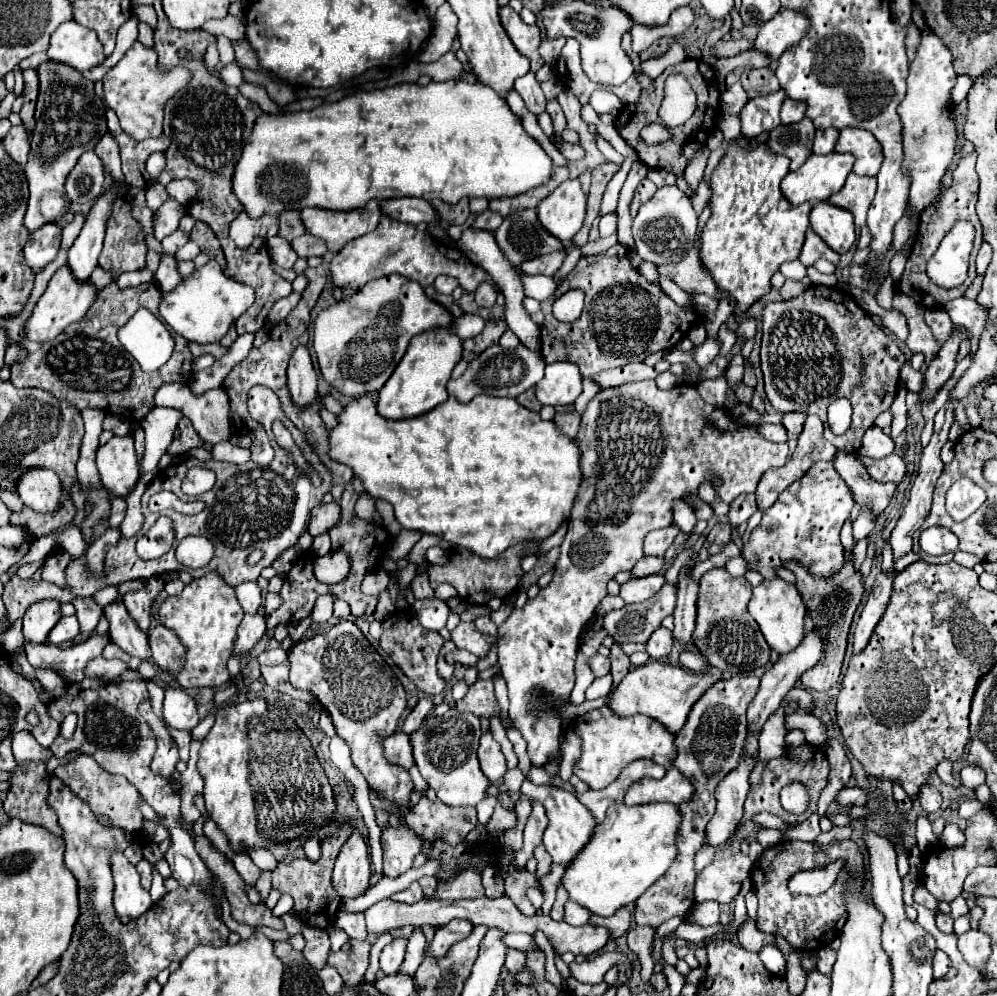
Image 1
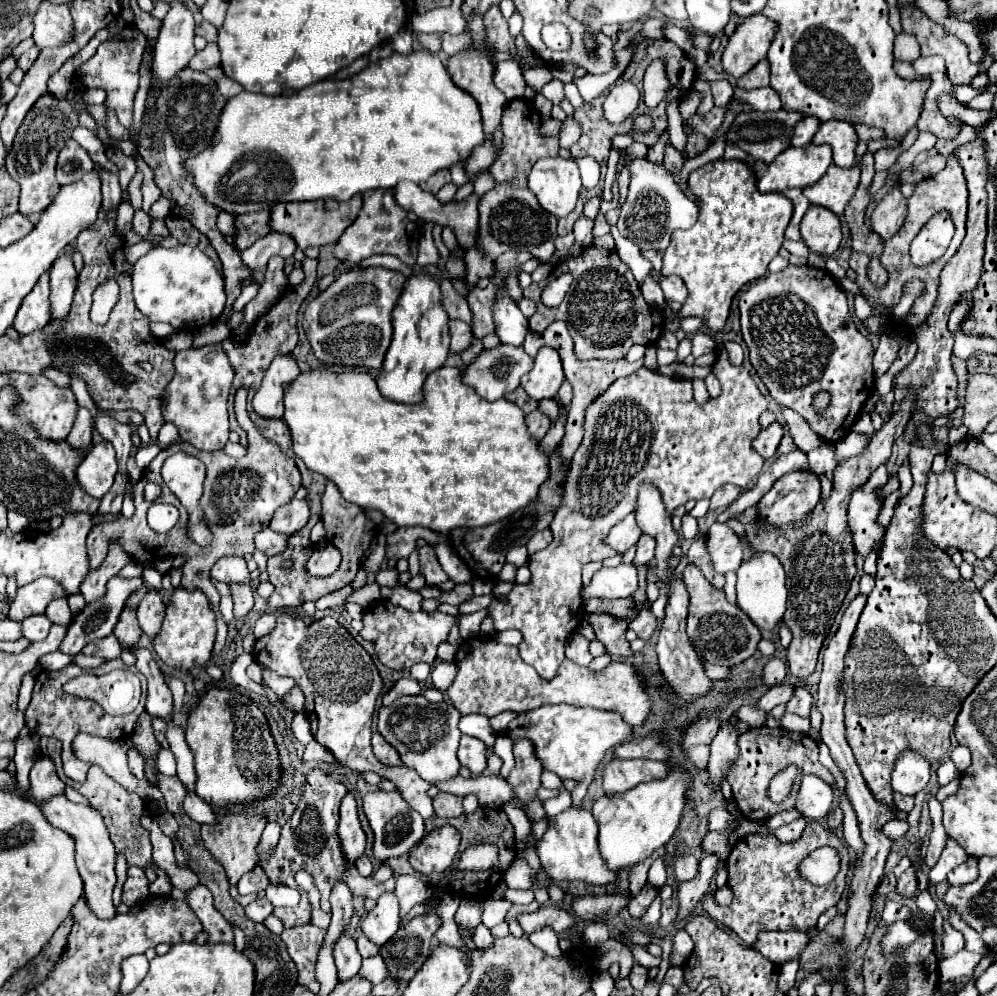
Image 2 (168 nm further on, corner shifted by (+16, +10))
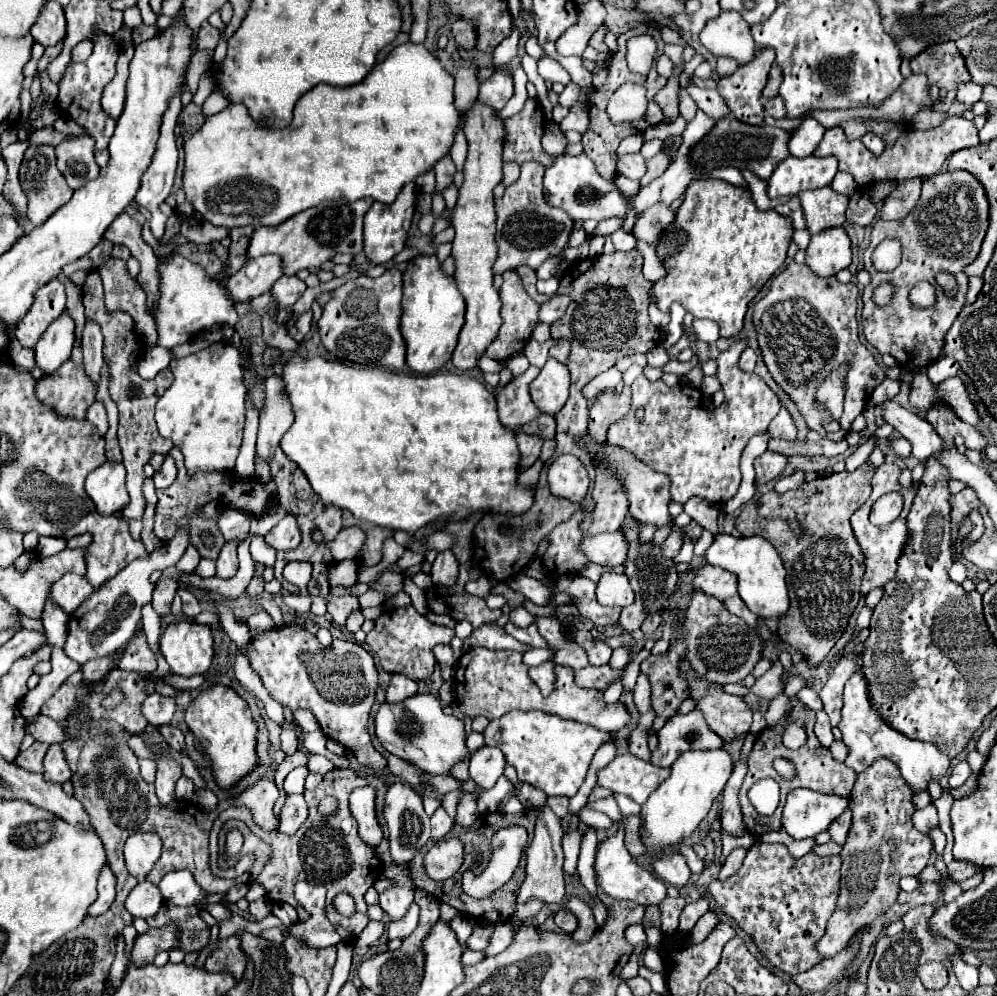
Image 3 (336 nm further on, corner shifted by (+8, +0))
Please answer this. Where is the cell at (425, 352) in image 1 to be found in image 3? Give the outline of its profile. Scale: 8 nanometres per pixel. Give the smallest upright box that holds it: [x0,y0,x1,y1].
[400,254,466,374]

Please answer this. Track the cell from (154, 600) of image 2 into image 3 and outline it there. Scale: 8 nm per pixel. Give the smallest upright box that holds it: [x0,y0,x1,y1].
[152,578,180,616]

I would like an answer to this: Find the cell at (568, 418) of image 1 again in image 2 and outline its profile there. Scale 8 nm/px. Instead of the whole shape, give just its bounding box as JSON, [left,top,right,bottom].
[526,410,552,438]

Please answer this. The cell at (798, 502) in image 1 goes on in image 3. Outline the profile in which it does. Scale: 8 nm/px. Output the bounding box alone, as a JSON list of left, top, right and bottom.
[694,564,736,602]

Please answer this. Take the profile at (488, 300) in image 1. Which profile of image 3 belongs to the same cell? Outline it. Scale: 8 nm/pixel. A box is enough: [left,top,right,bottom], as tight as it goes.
[494,162,574,274]

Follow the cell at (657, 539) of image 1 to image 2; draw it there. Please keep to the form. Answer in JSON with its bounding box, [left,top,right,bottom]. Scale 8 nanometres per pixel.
[606,514,642,552]

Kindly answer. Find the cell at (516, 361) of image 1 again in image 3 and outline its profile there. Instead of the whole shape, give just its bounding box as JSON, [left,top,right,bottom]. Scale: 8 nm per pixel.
[498,366,542,430]

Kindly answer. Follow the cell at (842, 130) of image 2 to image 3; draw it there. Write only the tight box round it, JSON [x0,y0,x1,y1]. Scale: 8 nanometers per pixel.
[814,116,980,188]

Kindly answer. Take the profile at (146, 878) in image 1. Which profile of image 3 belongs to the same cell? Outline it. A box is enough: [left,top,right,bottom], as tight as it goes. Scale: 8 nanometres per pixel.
[126,880,164,918]

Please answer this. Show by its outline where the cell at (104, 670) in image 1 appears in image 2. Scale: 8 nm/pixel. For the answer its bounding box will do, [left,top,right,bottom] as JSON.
[40,650,74,670]

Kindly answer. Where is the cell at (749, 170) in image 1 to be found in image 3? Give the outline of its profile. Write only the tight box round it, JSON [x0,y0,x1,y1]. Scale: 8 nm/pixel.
[648,178,792,338]

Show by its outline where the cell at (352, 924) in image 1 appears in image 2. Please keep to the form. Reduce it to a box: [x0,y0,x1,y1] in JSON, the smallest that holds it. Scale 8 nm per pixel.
[334,934,360,980]

